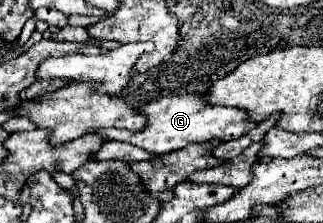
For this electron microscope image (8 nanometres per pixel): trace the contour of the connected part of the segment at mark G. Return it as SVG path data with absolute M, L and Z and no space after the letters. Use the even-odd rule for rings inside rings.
M180 95L180 97L164 97L152 103L146 103L140 107L140 111L148 117L148 125L140 133L124 131L124 129L104 129L98 133L104 133L104 137L112 141L130 143L136 147L142 147L154 155L170 153L184 149L190 143L204 143L204 141L230 141L236 137L242 137L244 133L250 133L256 123L250 119L250 115L244 109L236 107L222 107L222 105L210 105L200 95Z

